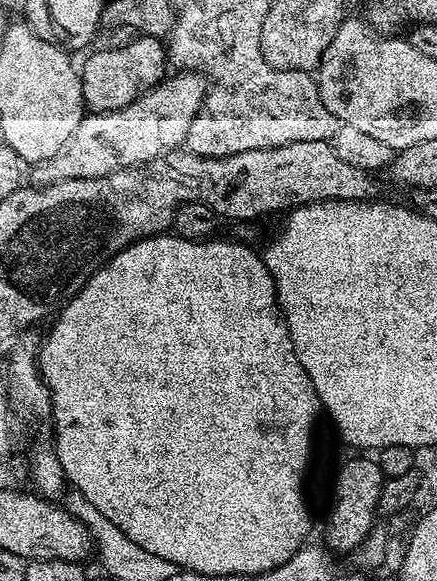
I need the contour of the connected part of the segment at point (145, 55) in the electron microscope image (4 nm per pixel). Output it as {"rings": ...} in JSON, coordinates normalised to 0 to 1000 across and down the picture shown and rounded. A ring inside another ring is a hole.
{"rings":[[[348,62],[314,64],[295,76],[284,77],[281,83],[261,83],[252,88],[222,83],[222,88],[195,108],[183,108],[181,114],[185,157],[197,184],[224,196],[243,196],[249,189],[270,189],[291,179],[300,179],[311,169],[334,162],[341,153],[380,133],[378,114],[382,115],[380,81],[373,77],[371,67]]]}

